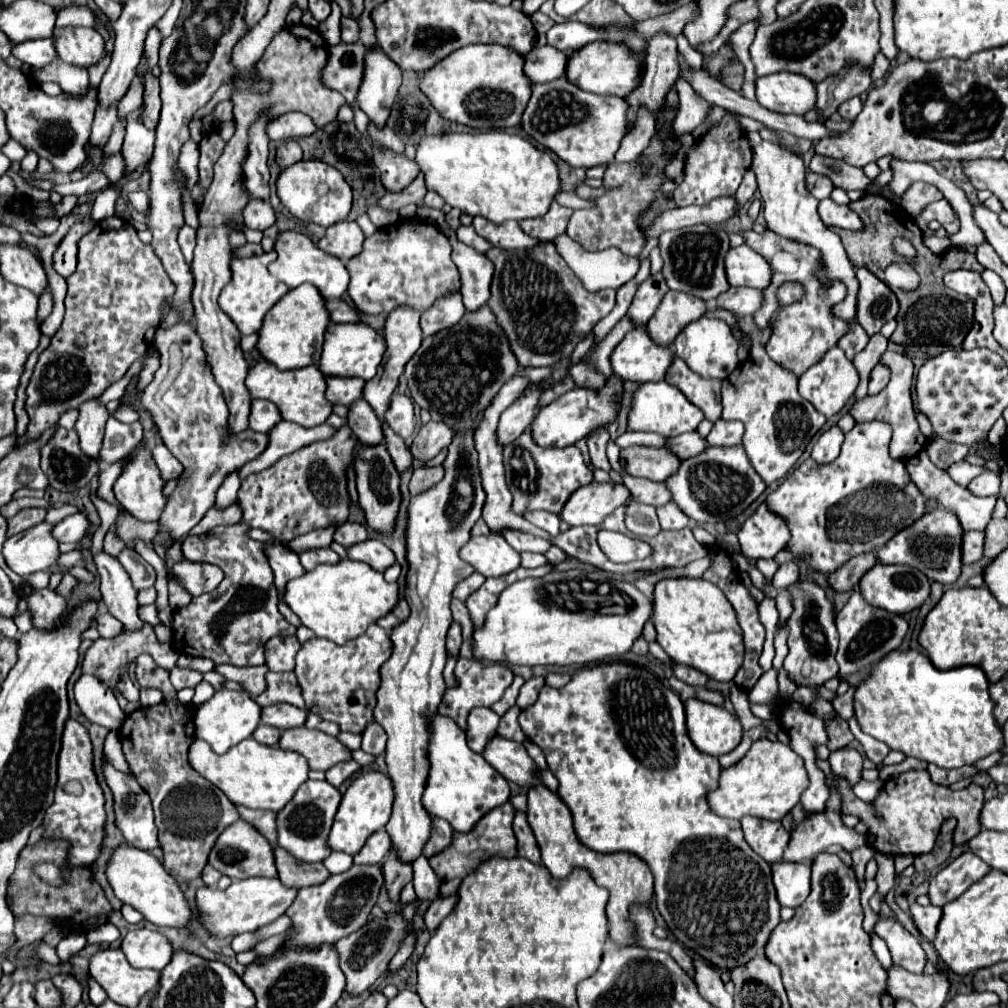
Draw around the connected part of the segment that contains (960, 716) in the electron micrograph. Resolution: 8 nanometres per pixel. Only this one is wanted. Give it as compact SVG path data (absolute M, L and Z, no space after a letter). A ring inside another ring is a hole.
M891 650L885 658L881 658L881 662L873 664L871 672L857 684L855 688L855 694L853 694L853 710L855 710L855 718L861 726L861 730L881 742L885 742L891 750L897 750L897 752L903 752L905 756L915 756L919 760L925 760L925 762L933 762L941 768L961 768L965 764L973 764L977 762L979 758L985 758L989 756L991 752L999 750L1003 740L1001 740L1001 726L997 726L995 718L993 718L993 700L989 698L989 680L987 676L977 668L977 666L961 666L961 668L955 668L955 670L949 670L949 672L943 672L943 670L937 670L931 660L917 652L917 650Z

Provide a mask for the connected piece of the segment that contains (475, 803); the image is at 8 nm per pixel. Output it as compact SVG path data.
M435 714L429 720L429 776L423 792L423 806L431 816L445 818L453 830L469 832L477 820L487 814L491 808L505 804L511 796L509 784L493 766L485 762L485 758L473 750L469 750L465 742L465 732L451 720L441 714Z

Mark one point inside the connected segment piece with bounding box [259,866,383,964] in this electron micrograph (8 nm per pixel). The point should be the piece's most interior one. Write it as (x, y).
(322, 914)

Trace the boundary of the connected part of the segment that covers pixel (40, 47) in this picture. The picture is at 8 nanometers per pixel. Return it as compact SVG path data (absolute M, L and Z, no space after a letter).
M53 38L21 42L21 44L14 46L12 54L21 62L25 62L25 64L29 64L33 68L41 68L47 62L57 58L57 52L55 52L55 46L53 46Z

